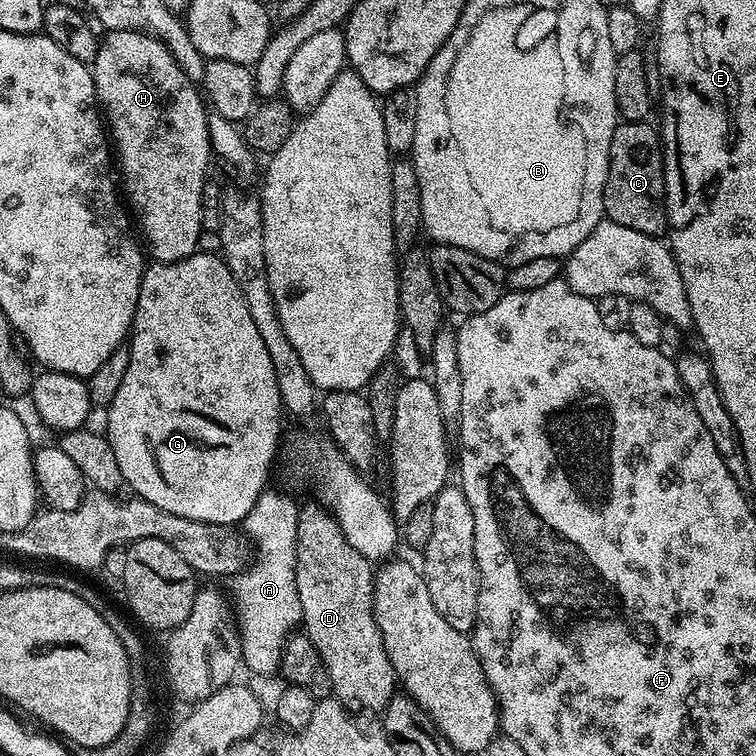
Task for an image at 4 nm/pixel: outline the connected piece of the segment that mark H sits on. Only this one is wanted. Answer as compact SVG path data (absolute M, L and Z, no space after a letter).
M130 30L109 31L105 36L108 37L100 40L100 49L96 51L96 58L90 65L92 81L96 84L96 99L110 125L110 140L118 161L118 176L122 181L123 191L124 188L128 191L127 203L130 208L132 203L131 211L134 213L139 235L150 256L152 251L153 261L169 264L197 251L201 231L202 190L205 180L210 176L208 160L213 159L208 133L210 112L202 99L201 89L188 80L186 74L182 74L178 62L157 36Z

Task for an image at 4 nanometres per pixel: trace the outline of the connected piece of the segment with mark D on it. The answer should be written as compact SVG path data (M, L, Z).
M319 502L303 505L298 514L298 538L296 539L296 585L298 602L302 602L303 635L314 642L314 650L322 658L328 671L332 696L340 701L349 713L383 713L384 707L397 695L396 671L386 654L384 639L376 621L376 578L373 561L368 560L342 534L335 516Z

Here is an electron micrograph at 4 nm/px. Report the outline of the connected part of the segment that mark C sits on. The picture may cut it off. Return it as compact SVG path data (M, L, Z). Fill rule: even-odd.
M630 120L617 123L614 138L610 138L610 162L604 187L604 214L618 226L630 226L638 234L650 234L660 238L668 231L668 215L664 209L664 146L659 131L651 123Z

